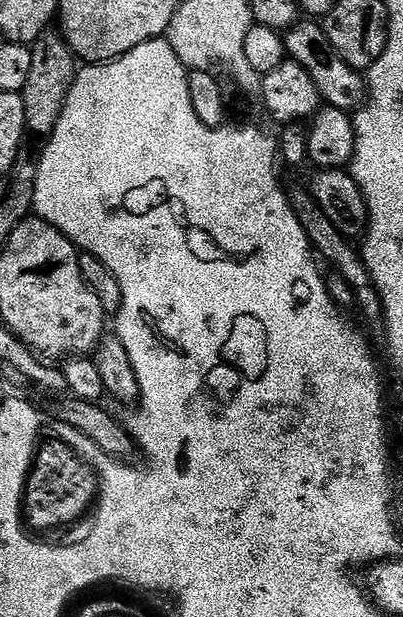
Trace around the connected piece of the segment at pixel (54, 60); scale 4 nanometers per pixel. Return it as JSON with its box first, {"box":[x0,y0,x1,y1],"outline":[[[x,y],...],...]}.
{"box":[20,31,78,137],"outline":[[[60,31],[43,33],[31,46],[31,50],[30,75],[20,93],[26,107],[27,132],[48,137],[56,129],[65,107],[65,99],[70,95],[72,84],[76,82],[78,58]]]}

